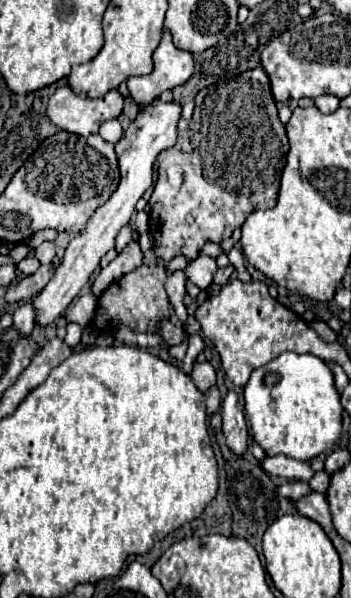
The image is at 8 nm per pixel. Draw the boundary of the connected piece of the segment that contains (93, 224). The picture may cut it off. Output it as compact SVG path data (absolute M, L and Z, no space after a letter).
M154 101L150 107L146 107L138 117L132 121L132 125L126 129L124 137L116 143L116 155L120 163L120 183L114 195L96 209L96 213L90 217L86 229L70 241L66 247L66 255L56 269L54 277L48 281L48 285L32 299L34 313L36 313L36 325L46 327L60 319L66 311L66 307L72 303L72 299L80 293L82 285L86 285L88 277L94 273L94 269L100 265L100 259L114 247L114 239L120 231L120 227L128 225L134 205L138 199L146 193L146 189L152 185L152 173L154 173L154 161L160 151L172 147L176 143L176 123L180 119L180 105L178 103L162 103Z

